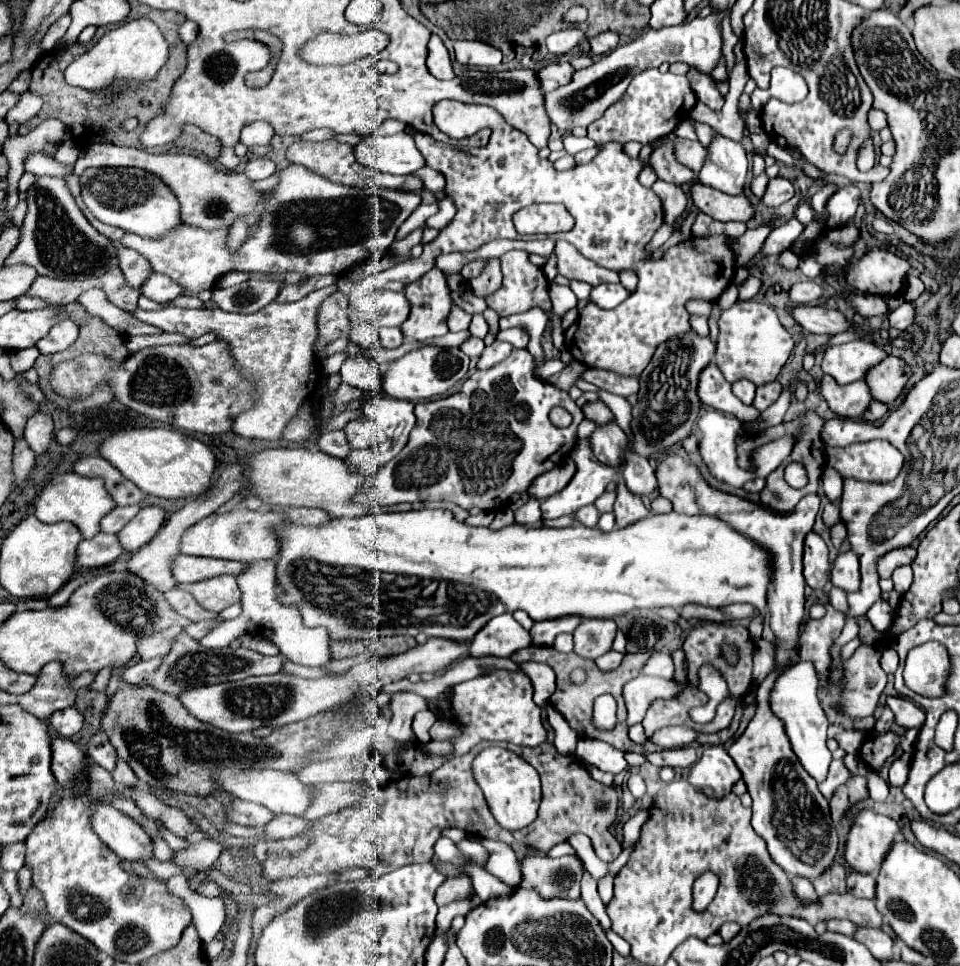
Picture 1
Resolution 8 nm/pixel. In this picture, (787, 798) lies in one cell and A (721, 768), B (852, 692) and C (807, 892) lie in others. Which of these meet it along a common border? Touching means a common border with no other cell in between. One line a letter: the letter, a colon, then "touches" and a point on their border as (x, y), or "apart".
A: touches (734, 762)
B: apart
C: touches (802, 877)

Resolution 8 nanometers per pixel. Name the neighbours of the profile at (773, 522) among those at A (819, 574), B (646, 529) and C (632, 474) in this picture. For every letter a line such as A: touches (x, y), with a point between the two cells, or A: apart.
A: touches (802, 558)
B: touches (743, 536)
C: touches (656, 479)

